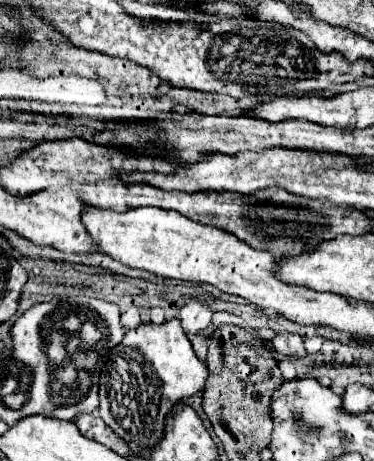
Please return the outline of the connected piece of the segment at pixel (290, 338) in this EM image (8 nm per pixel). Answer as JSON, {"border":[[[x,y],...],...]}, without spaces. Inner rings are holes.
{"border":[[[281,333],[281,335],[273,337],[271,345],[273,345],[273,349],[277,353],[287,355],[287,357],[303,357],[303,355],[307,355],[305,347],[303,347],[303,339],[297,333]]]}

